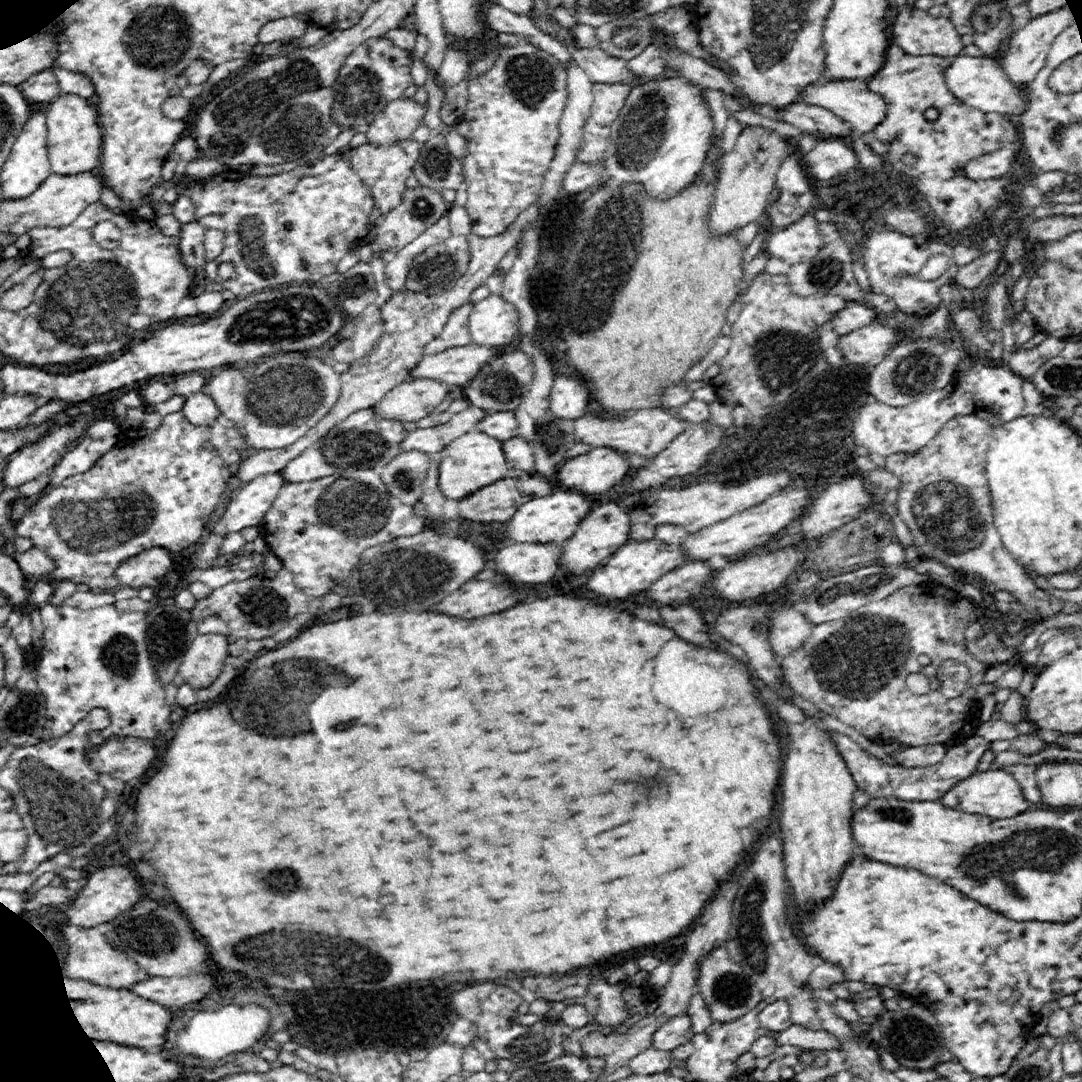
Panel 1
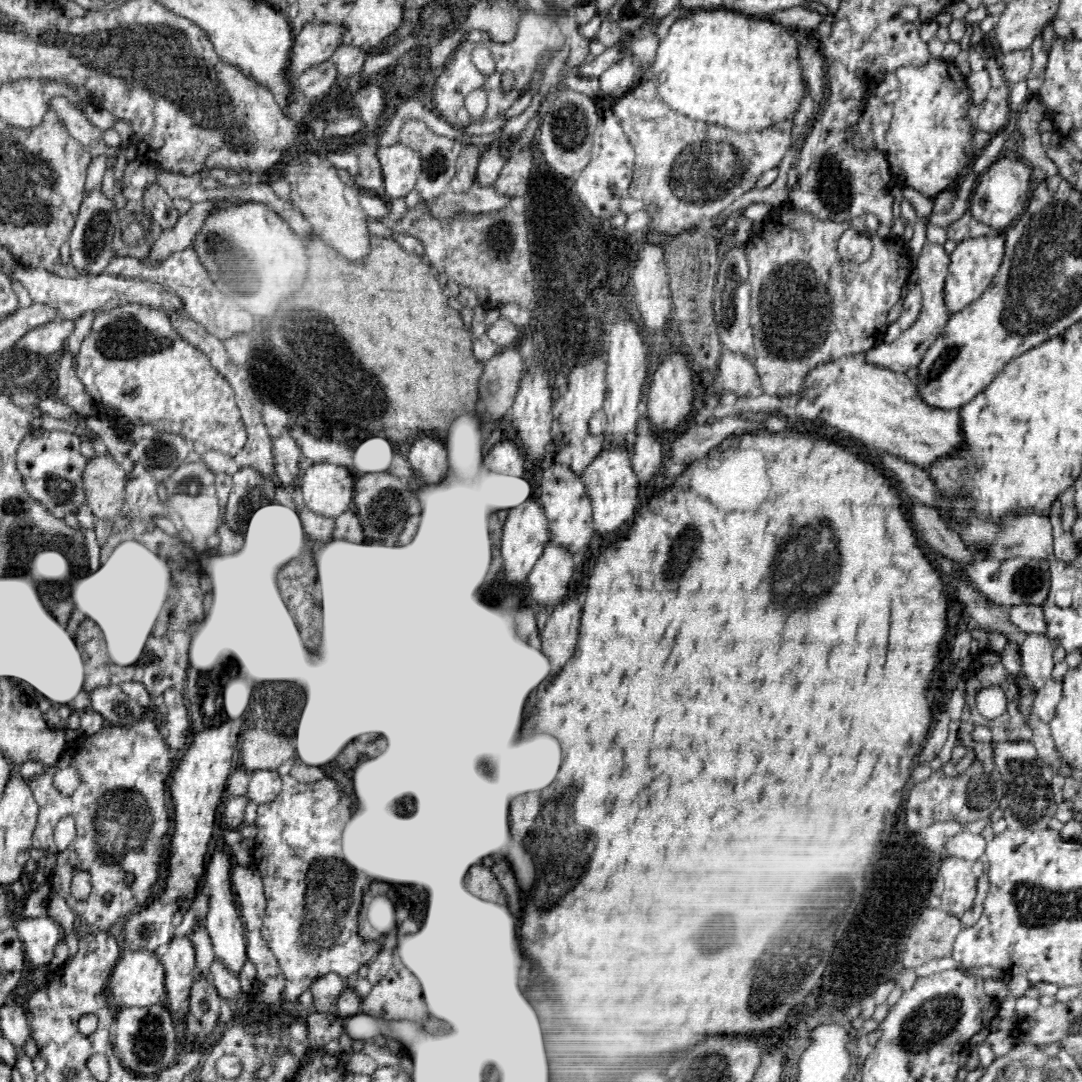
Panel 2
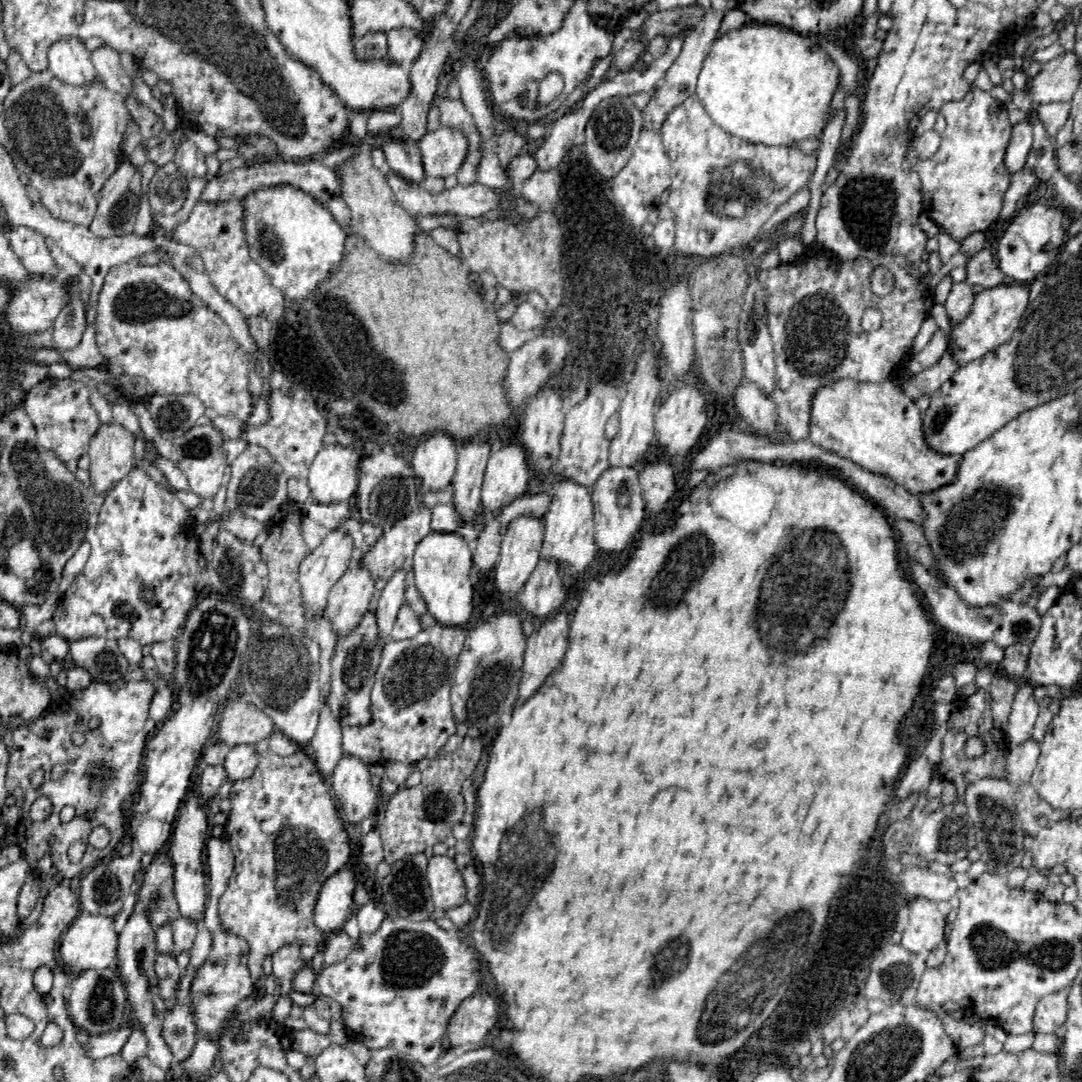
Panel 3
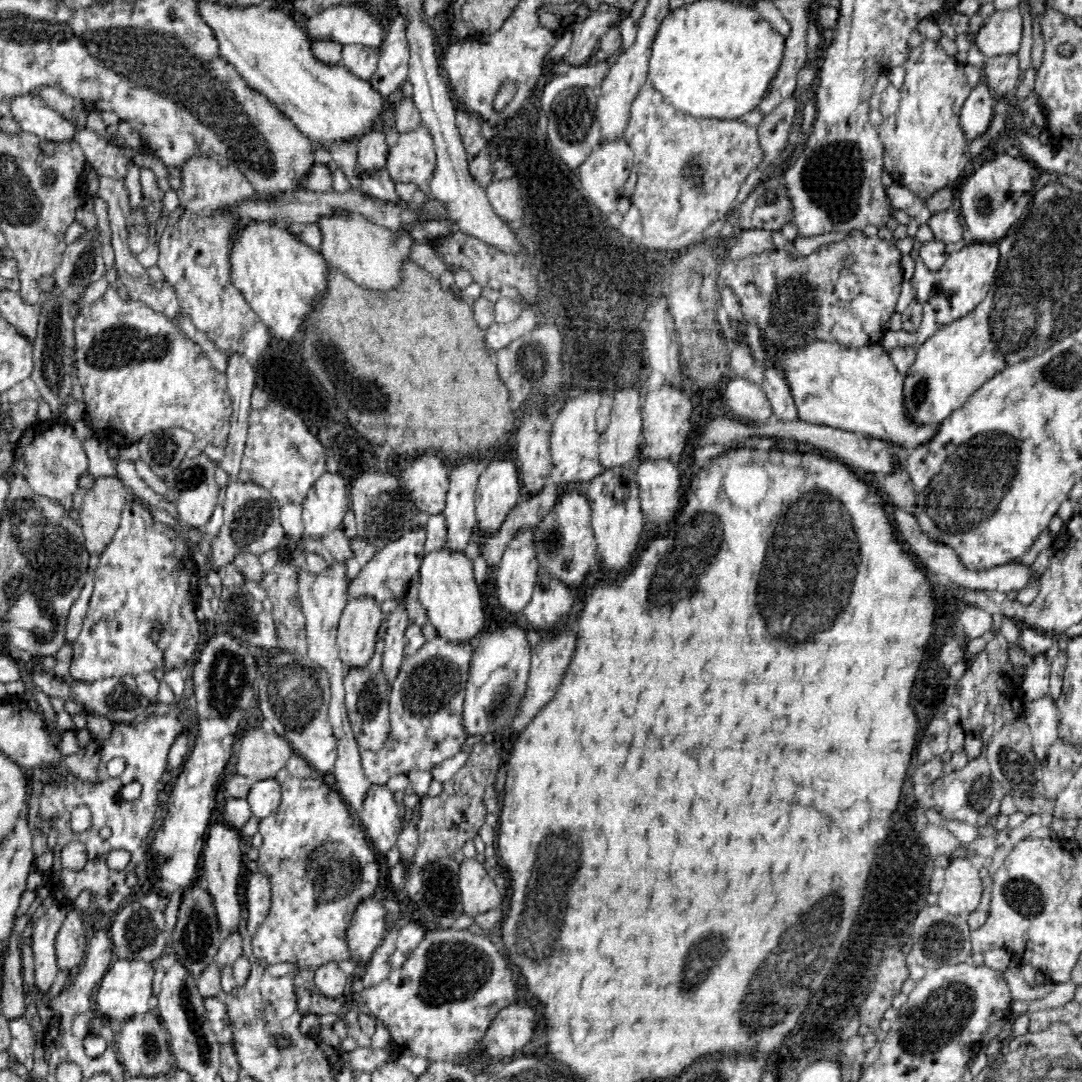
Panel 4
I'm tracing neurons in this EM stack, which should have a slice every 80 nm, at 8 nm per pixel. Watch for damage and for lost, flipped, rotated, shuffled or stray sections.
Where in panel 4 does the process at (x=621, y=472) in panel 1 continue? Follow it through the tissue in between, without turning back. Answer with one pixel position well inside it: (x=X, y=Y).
(x=499, y=485)

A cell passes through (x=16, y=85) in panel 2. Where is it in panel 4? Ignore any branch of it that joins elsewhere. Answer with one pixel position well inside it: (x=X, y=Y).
(x=32, y=114)

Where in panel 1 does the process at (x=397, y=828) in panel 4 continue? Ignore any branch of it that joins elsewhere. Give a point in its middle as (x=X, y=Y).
(x=250, y=504)

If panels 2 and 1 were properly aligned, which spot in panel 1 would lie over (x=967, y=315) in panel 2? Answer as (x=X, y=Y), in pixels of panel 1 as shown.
(x=940, y=811)

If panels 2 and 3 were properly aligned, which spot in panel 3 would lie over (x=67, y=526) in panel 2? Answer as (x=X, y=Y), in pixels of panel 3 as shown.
(x=71, y=479)

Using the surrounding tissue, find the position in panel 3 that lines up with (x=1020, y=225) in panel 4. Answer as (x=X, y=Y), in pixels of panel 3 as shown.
(x=1049, y=274)

